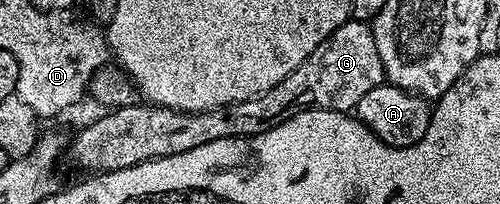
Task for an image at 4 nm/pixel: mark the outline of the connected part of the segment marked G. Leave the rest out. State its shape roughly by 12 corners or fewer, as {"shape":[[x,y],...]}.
{"shape":[[349,20],[281,84],[196,114],[112,109],[69,142],[83,172],[251,138],[302,110],[354,111],[384,85]]}

